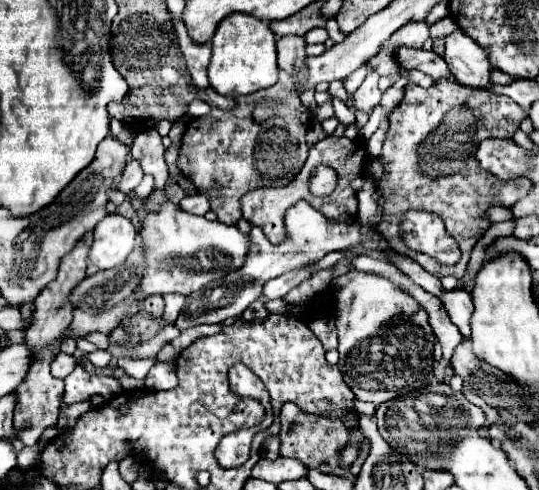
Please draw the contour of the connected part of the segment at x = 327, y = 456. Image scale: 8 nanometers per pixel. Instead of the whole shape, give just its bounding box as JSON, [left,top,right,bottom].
[280,403,350,473]

